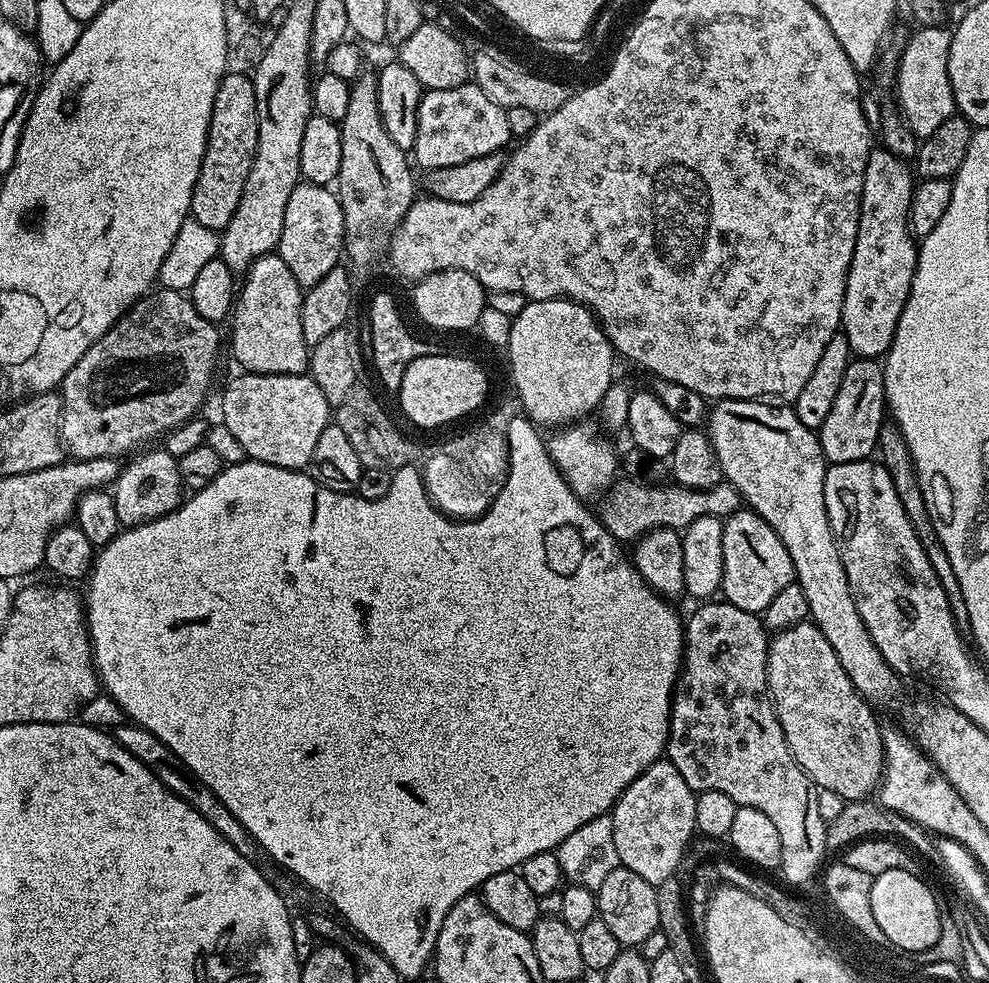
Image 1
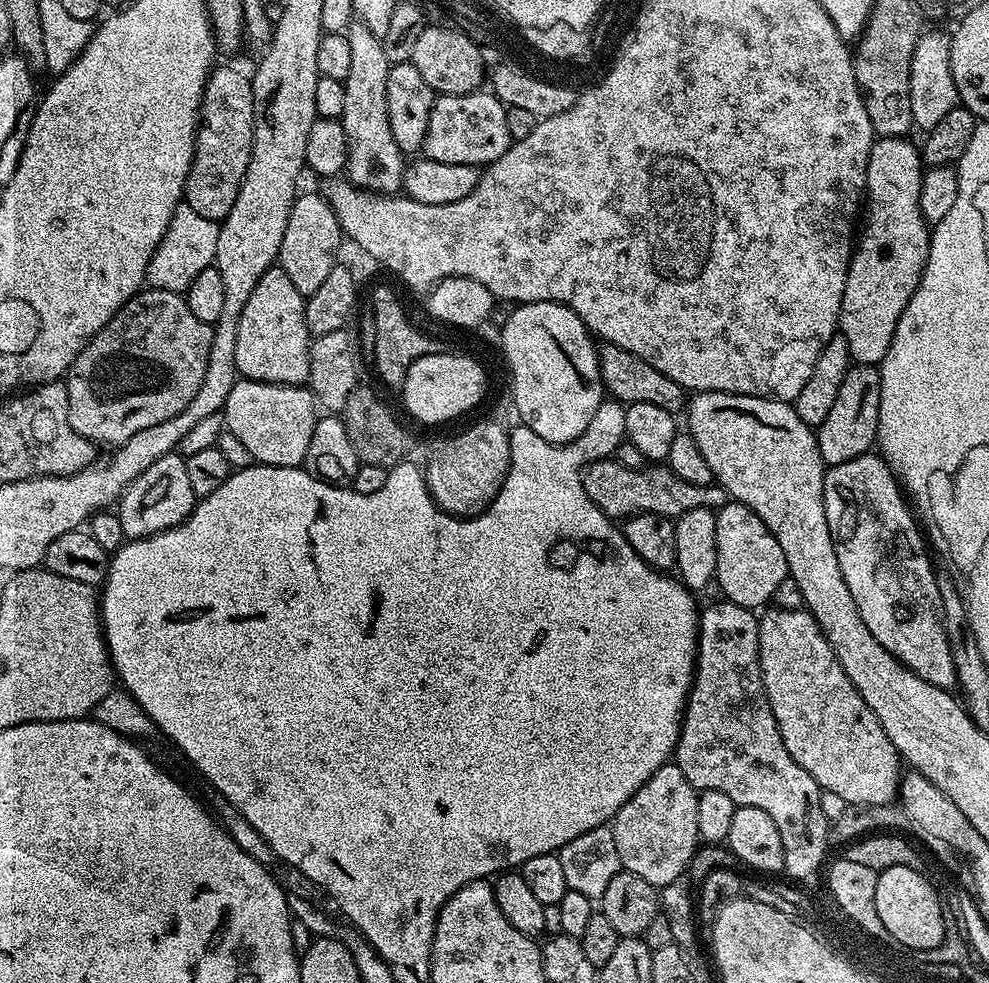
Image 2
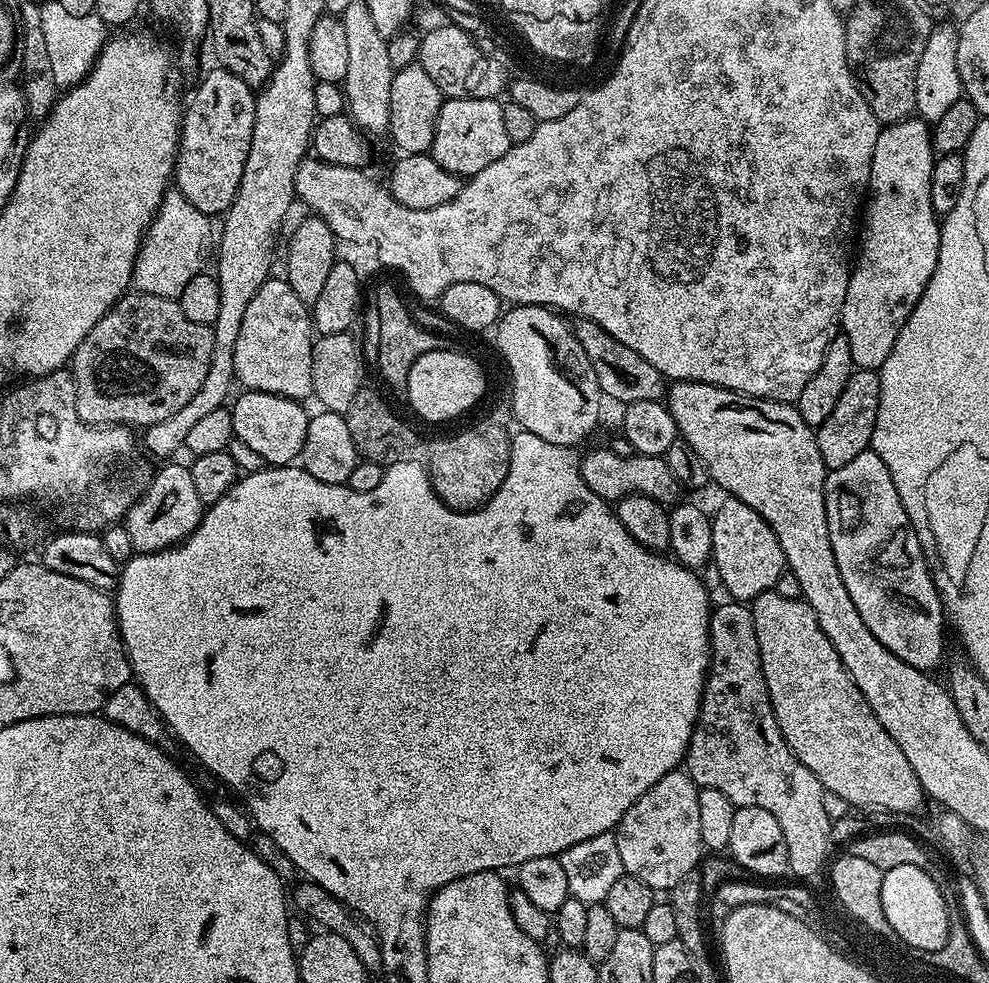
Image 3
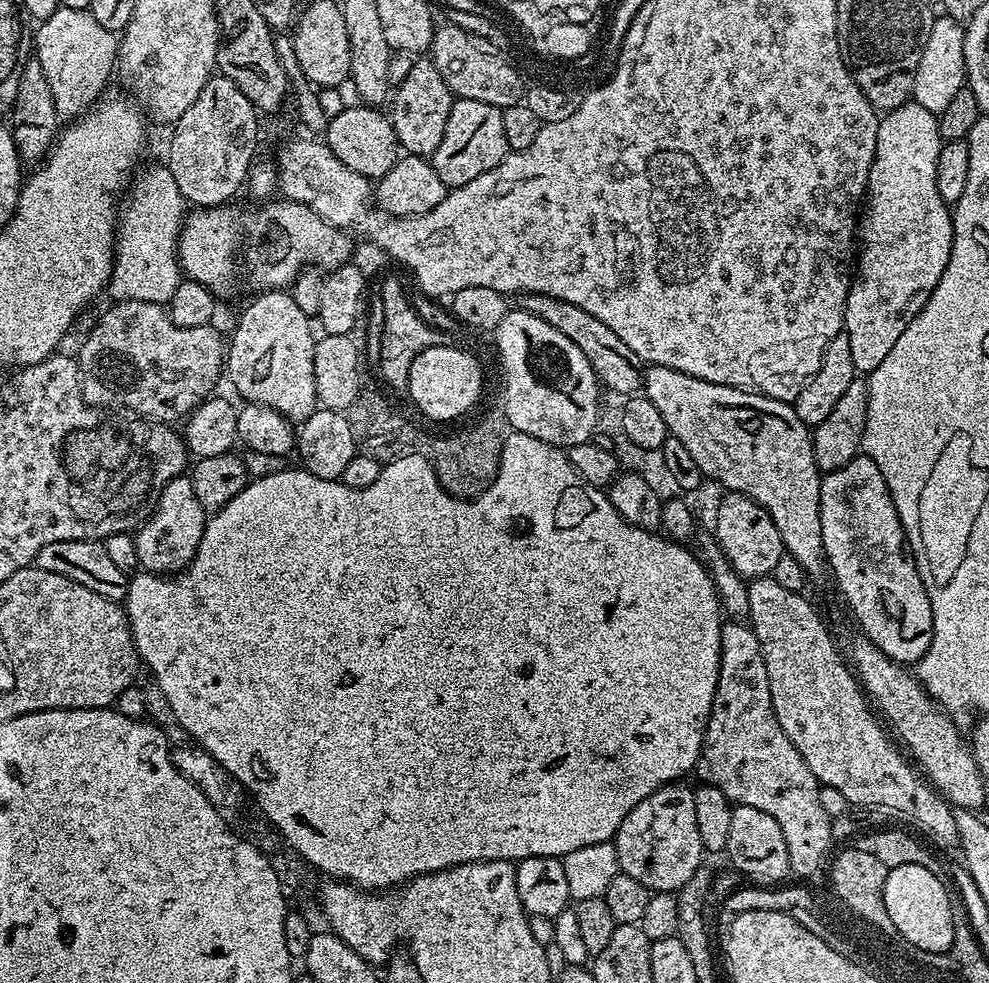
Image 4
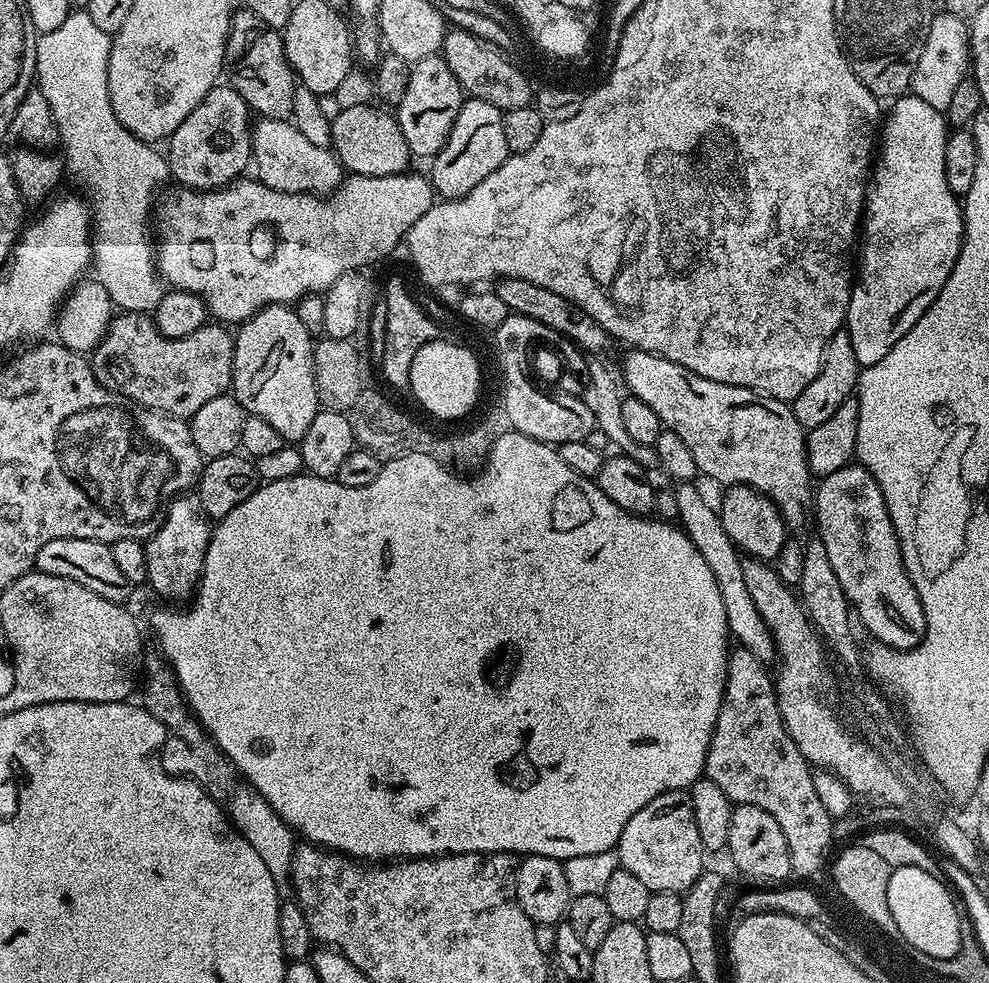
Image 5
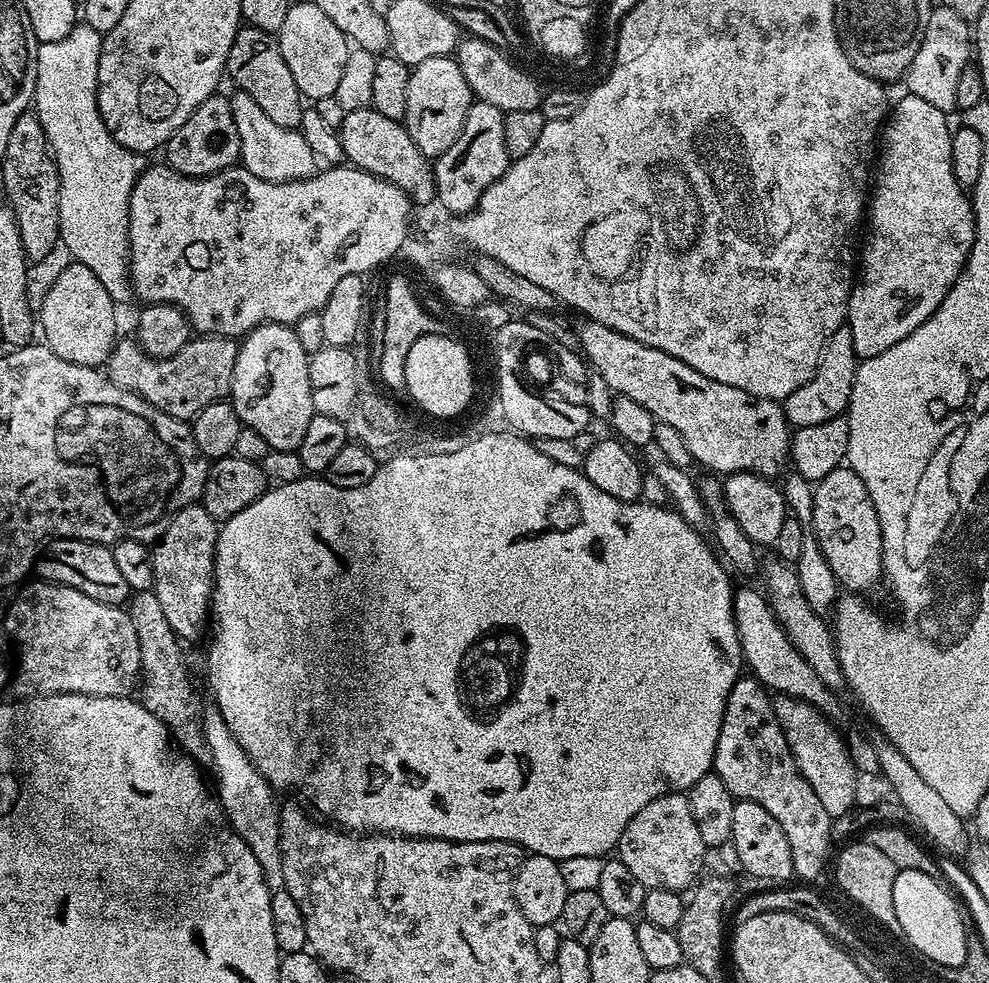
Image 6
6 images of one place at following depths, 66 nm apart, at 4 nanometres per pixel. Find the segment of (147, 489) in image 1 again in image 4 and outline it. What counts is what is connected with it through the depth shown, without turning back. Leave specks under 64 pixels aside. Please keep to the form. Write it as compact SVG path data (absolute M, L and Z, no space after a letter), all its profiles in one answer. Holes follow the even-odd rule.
M187 475L175 476L162 490L152 515L135 533L140 568L157 574L179 574L187 568L202 542L206 513Z

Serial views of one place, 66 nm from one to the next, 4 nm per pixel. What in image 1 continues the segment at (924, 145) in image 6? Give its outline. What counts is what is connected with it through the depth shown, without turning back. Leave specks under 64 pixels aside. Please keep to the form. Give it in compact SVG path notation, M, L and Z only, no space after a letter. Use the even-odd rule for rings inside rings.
M883 146L873 147L870 158L866 162L866 178L862 182L858 234L854 242L852 261L848 267L840 319L840 327L844 337L848 339L848 345L860 358L880 358L887 353L896 333L898 318L906 306L910 286L914 282L918 244L912 235L912 229L908 227L908 211L912 201L913 187L913 169Z

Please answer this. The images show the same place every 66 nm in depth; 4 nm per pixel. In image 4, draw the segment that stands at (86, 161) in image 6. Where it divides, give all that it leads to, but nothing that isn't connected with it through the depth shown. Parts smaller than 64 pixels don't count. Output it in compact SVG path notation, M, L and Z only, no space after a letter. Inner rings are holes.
M56 8L50 18L39 21L34 32L34 58L39 61L54 94L61 117L75 118L105 95L104 87L118 64L117 33L106 30L87 10ZM163 163L148 168L135 177L130 191L127 193L128 205L123 205L118 216L118 235L114 249L112 279L110 293L112 300L133 300L134 302L154 302L167 305L174 298L174 290L178 290L182 279L180 267L180 231L184 228L186 201L182 190L178 190L178 182L174 182L174 174L168 172Z

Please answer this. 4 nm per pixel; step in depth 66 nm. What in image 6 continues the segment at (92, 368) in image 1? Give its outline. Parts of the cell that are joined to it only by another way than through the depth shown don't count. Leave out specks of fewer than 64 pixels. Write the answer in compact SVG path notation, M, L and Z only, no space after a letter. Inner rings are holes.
M200 334L182 350L165 360L147 356L135 339L117 339L106 363L106 375L112 384L122 386L150 402L158 410L188 422L206 406L224 400L232 390L237 341L230 336Z

